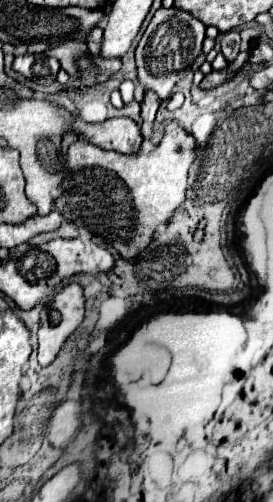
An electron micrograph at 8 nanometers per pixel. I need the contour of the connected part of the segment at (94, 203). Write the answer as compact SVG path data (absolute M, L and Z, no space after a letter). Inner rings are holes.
M171 121L167 127L165 127L165 135L159 143L159 147L155 147L151 153L135 153L135 155L123 155L123 153L115 153L115 151L105 151L97 145L91 145L91 143L85 143L85 141L75 141L71 147L69 147L69 153L67 153L67 167L69 167L69 173L65 177L65 181L61 183L65 193L63 193L63 217L67 221L75 221L79 227L87 229L91 235L95 237L101 237L107 245L111 245L123 259L135 259L153 239L155 231L159 225L167 225L175 213L175 209L185 201L185 193L187 193L187 187L189 187L189 169L193 165L193 161L197 159L197 153L195 153L197 145L195 145L195 137L191 133L187 133L183 127L179 127L175 121Z

